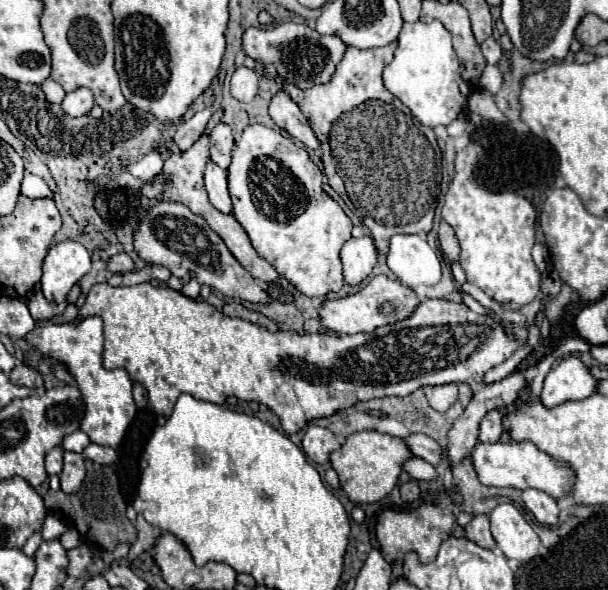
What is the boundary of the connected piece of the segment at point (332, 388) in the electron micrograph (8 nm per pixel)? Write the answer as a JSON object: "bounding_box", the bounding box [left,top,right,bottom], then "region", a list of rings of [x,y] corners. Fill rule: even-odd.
{"bounding_box":[79,283,529,433],"region":[[[107,283],[95,285],[81,311],[79,317],[85,315],[99,315],[103,319],[103,337],[105,337],[105,347],[103,347],[103,367],[121,367],[129,373],[131,381],[139,381],[147,393],[149,393],[149,407],[157,413],[157,415],[165,415],[169,417],[173,411],[173,405],[177,401],[177,397],[181,393],[189,393],[195,395],[195,399],[201,401],[211,401],[211,403],[225,403],[225,399],[229,395],[235,395],[237,399],[243,401],[259,401],[265,403],[273,413],[277,413],[277,417],[281,419],[281,425],[285,429],[285,433],[297,433],[307,421],[311,419],[319,419],[319,417],[327,417],[333,415],[335,411],[347,409],[351,407],[355,401],[367,401],[373,397],[385,397],[385,395],[409,395],[415,389],[421,389],[425,385],[445,385],[445,383],[481,383],[483,375],[503,363],[505,359],[509,359],[519,347],[523,347],[527,343],[529,337],[529,329],[525,325],[517,325],[517,323],[499,323],[493,317],[485,317],[479,313],[473,313],[465,303],[453,303],[447,299],[425,299],[415,307],[415,313],[403,321],[397,321],[393,325],[385,325],[375,329],[373,333],[355,333],[355,335],[337,335],[337,333],[315,333],[315,335],[299,335],[299,333],[291,333],[291,331],[277,331],[277,333],[269,333],[267,329],[261,329],[249,321],[243,319],[231,319],[227,315],[223,315],[221,311],[217,311],[213,305],[205,303],[205,301],[195,301],[191,297],[185,297],[181,291],[175,291],[171,287],[153,287],[151,283],[139,283],[139,285],[131,285],[131,287],[111,287]]]}

